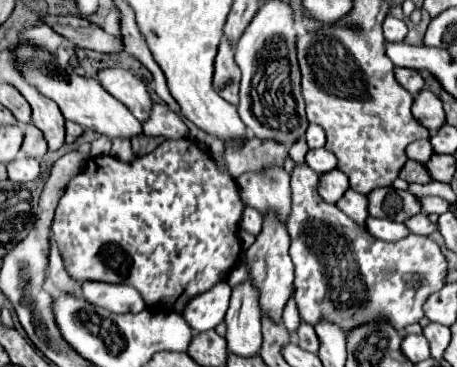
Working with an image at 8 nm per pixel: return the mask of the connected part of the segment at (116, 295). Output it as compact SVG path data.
M98 280L82 282L82 294L90 304L98 304L110 312L142 312L146 308L142 296L134 292L128 284L110 284Z

